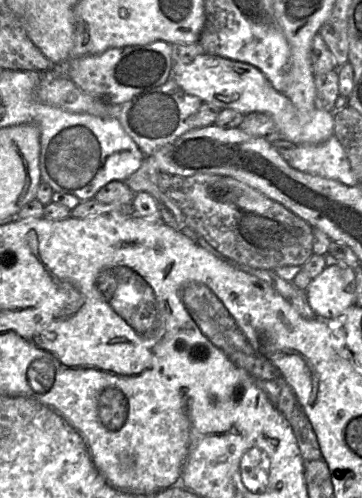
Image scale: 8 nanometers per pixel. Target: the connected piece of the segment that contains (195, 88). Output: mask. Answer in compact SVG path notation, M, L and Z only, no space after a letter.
M203 53L190 63L172 65L172 79L183 91L199 97L202 102L234 109L241 114L254 111L269 114L277 130L295 145L321 143L334 131L332 111L315 108L310 113L298 112L291 100L277 91L260 69L249 63Z

